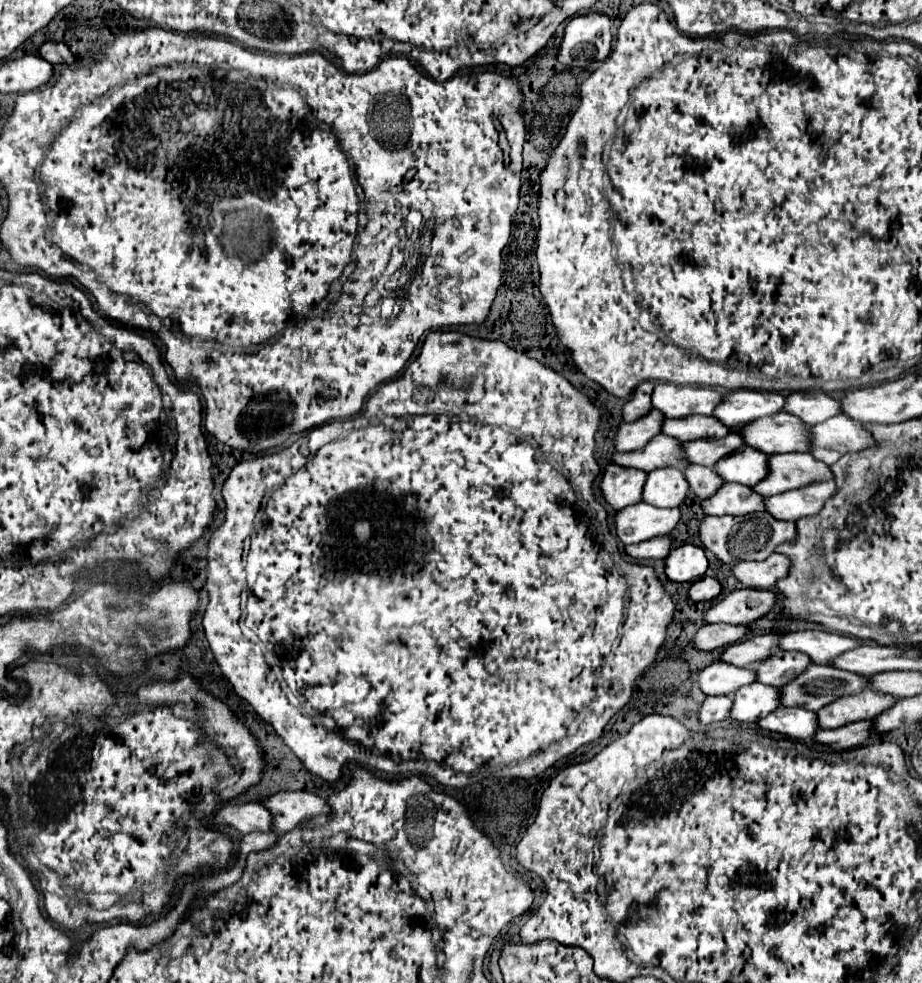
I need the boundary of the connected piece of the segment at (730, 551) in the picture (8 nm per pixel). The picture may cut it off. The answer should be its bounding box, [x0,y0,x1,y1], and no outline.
[698,513,796,565]

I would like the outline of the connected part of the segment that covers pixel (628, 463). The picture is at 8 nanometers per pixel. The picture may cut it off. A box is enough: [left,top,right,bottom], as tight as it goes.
[610,435,684,473]

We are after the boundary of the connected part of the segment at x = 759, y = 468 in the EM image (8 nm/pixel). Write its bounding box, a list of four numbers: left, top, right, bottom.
[714,447,768,485]

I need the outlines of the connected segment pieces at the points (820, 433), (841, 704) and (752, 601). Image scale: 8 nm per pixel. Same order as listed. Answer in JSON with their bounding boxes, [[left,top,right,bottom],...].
[[808,415,874,465],[818,693,896,729],[704,589,776,625]]

